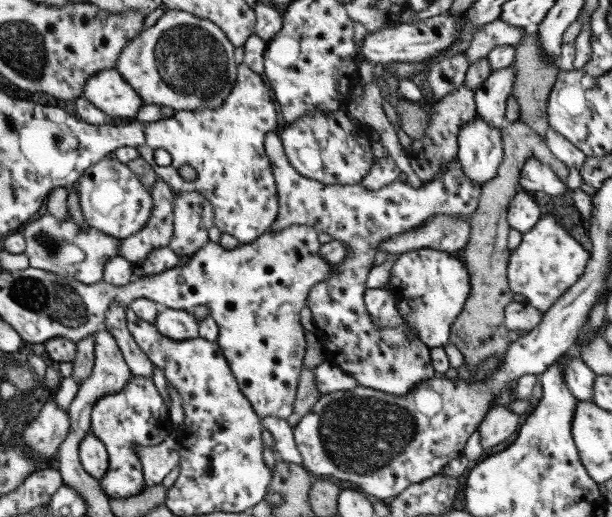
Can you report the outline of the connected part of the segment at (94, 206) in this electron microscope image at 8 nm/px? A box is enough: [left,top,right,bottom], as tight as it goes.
[77,159,154,239]

